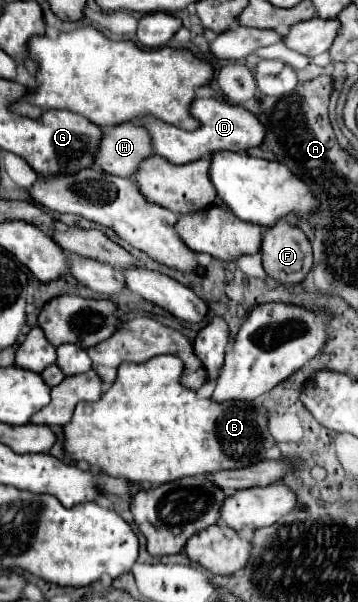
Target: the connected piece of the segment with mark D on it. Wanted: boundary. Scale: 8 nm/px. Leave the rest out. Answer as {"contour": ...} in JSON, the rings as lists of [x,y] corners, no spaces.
{"contour":[[[195,99],[191,113],[195,119],[201,121],[201,127],[195,131],[183,131],[183,129],[177,129],[175,125],[159,123],[153,117],[137,121],[137,125],[143,125],[151,133],[153,151],[157,155],[165,157],[171,163],[179,163],[179,165],[197,161],[201,157],[207,157],[209,153],[217,153],[217,151],[245,153],[251,147],[261,147],[261,143],[265,139],[265,127],[259,123],[259,119],[251,111],[247,111],[239,105],[223,103],[217,99]]]}

